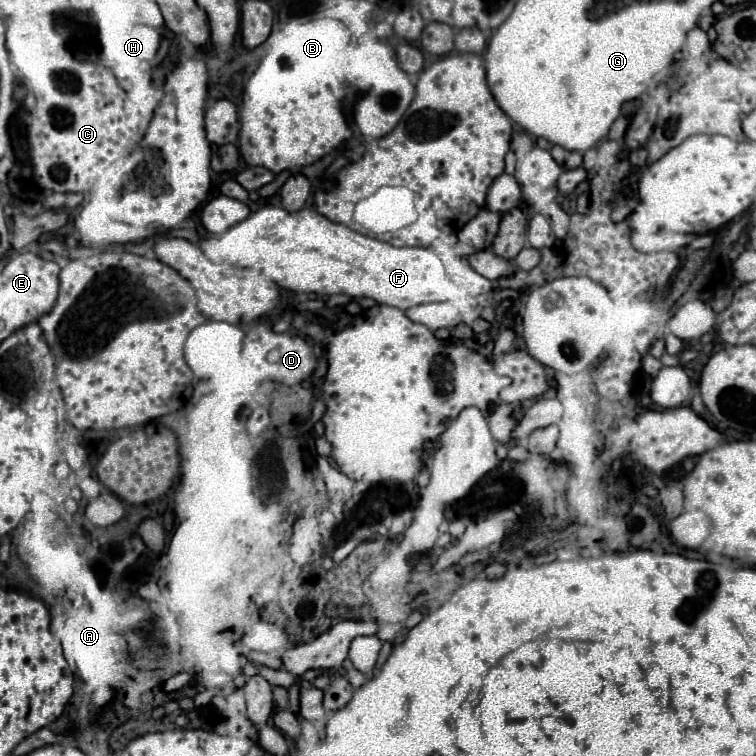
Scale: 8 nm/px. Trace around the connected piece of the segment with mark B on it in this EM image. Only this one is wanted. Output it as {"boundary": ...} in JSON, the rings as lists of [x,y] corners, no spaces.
{"boundary":[[[316,17],[312,21],[306,21],[304,25],[288,27],[288,35],[284,33],[278,41],[274,41],[268,47],[268,51],[266,51],[264,59],[260,61],[258,69],[254,71],[254,75],[246,83],[242,109],[240,109],[238,147],[240,147],[240,153],[242,153],[242,157],[248,165],[266,167],[272,173],[280,173],[280,171],[286,171],[286,169],[292,169],[292,167],[306,167],[306,165],[312,165],[314,161],[318,161],[320,157],[324,157],[326,153],[330,153],[338,143],[342,143],[344,139],[348,139],[352,135],[352,131],[346,123],[346,117],[342,113],[342,105],[344,105],[344,97],[342,97],[342,51],[348,47],[348,43],[350,43],[350,33],[348,33],[348,27],[342,21],[336,21],[336,19],[330,19],[330,17]]]}

